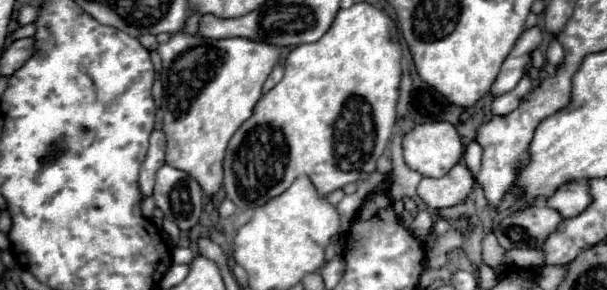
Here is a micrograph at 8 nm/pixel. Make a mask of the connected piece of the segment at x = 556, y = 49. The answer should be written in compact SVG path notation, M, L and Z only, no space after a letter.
M552 39L546 57L548 57L548 63L550 63L552 67L560 67L560 65L562 65L562 61L564 61L564 49L562 49L562 45L560 45L556 39Z

